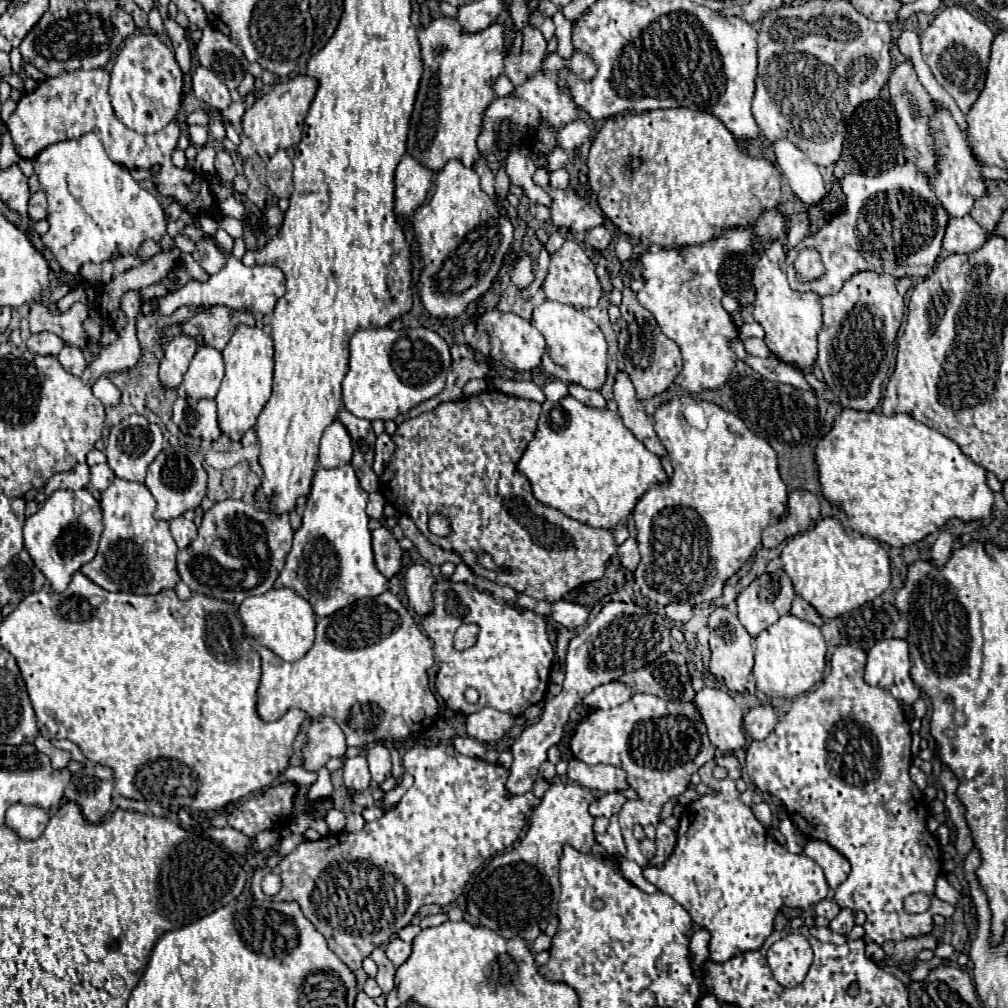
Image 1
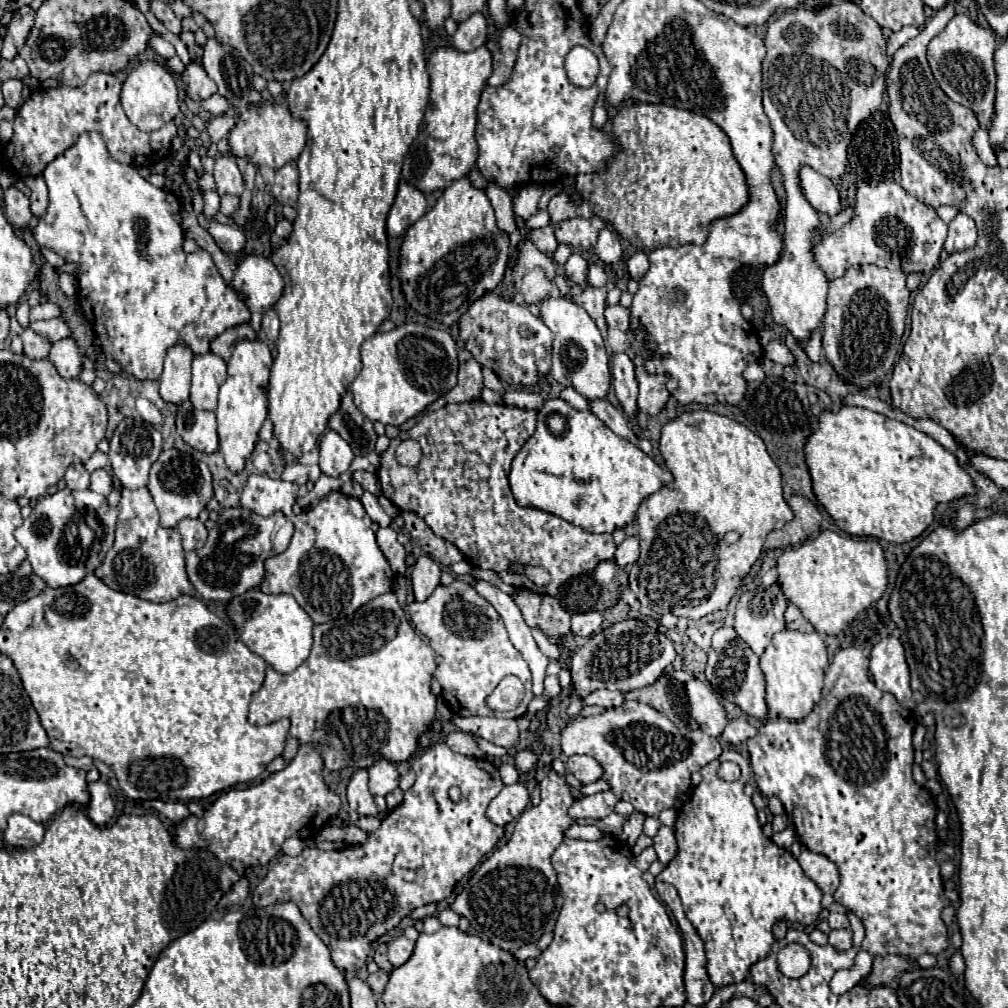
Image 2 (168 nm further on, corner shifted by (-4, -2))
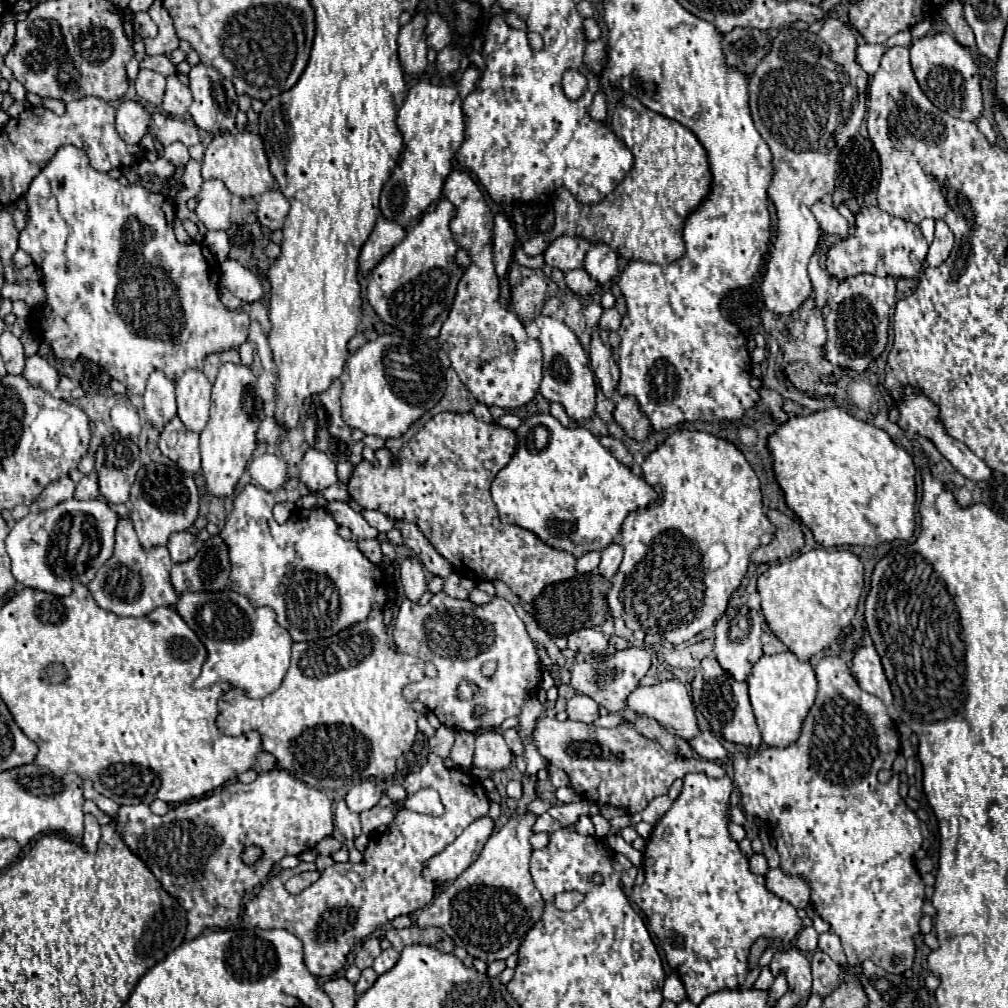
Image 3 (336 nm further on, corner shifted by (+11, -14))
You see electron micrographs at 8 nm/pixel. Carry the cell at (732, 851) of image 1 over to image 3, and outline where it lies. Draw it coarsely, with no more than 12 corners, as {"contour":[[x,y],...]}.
{"contour":[[687,774],[643,850],[645,914],[687,1000],[737,988],[797,910],[729,836],[733,780]]}

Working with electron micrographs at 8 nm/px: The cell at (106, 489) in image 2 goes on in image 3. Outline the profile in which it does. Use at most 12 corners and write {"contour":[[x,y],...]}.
{"contour":[[97,474],[83,476],[77,484],[77,500],[99,496]]}

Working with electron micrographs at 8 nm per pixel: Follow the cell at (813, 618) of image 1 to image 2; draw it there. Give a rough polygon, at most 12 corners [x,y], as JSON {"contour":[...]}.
{"contour":[[788,604],[784,618],[786,628],[812,632],[812,624],[800,608]]}

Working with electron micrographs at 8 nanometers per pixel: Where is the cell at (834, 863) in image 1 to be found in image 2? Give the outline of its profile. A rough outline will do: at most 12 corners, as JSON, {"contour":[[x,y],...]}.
{"contour":[[802,850],[798,862],[822,892],[834,894],[840,872],[832,860]]}

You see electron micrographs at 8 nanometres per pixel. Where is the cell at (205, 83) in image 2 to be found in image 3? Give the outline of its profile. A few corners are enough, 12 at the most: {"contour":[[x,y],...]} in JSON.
{"contour":[[173,74],[167,78],[161,108],[187,112],[191,90]]}

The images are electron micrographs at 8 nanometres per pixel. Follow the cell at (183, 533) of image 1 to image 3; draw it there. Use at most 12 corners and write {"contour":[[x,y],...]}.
{"contour":[[177,532],[169,538],[171,560],[187,562],[197,554],[195,536]]}

